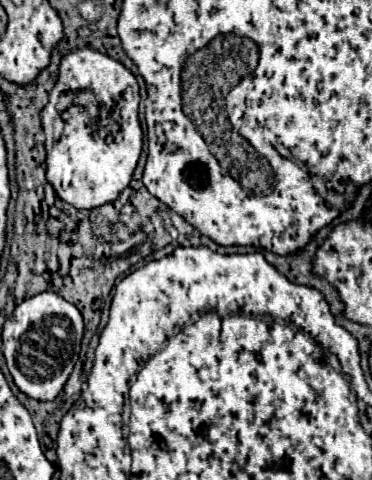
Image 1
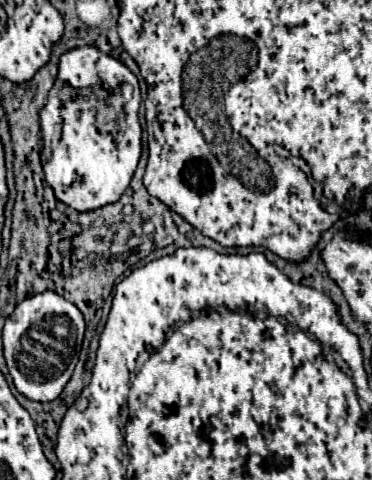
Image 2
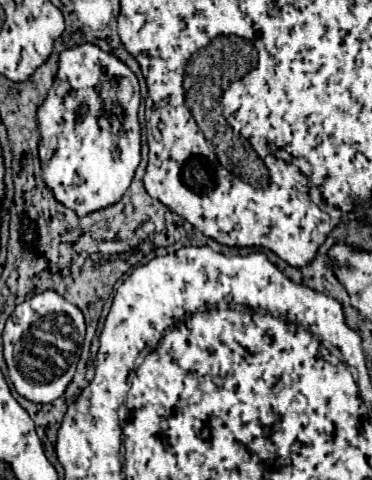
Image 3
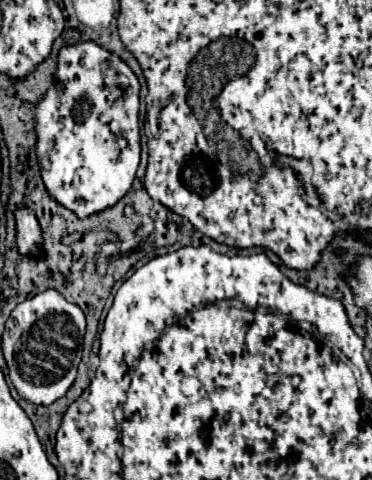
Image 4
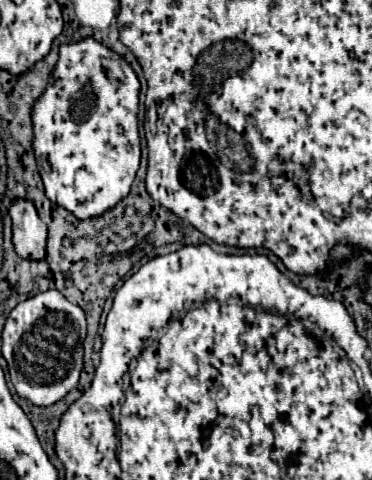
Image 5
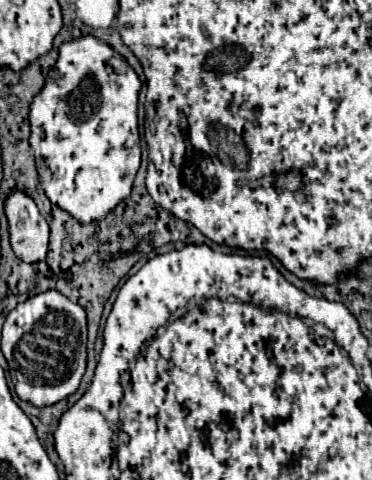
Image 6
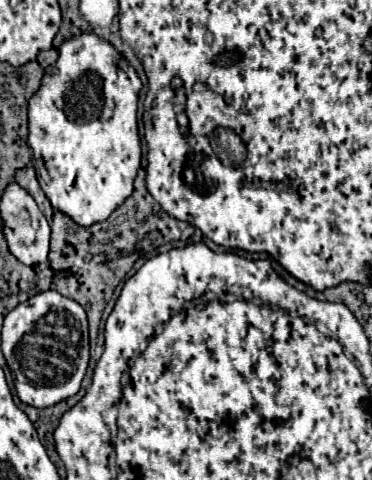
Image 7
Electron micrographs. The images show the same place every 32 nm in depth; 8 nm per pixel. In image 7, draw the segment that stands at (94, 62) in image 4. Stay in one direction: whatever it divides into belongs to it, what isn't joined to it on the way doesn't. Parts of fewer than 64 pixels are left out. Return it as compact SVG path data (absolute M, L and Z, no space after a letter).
M80 32L80 34L72 36L70 40L62 42L60 56L58 56L56 64L48 66L48 72L44 72L44 76L42 76L40 88L28 100L28 148L32 150L32 166L36 170L40 188L44 190L46 198L50 200L50 204L56 210L60 210L62 214L70 216L82 228L88 228L88 226L92 226L96 222L104 222L132 194L134 178L136 178L136 172L140 168L142 150L140 150L138 124L136 124L136 106L138 106L138 94L140 94L140 88L142 88L142 82L140 82L140 78L138 78L138 74L136 74L136 70L132 66L120 68L116 56L118 56L118 52L116 52L116 48L110 42L106 42L104 38L100 38L94 32Z

